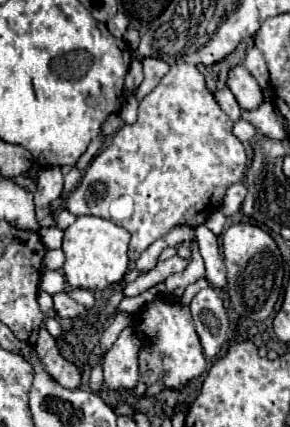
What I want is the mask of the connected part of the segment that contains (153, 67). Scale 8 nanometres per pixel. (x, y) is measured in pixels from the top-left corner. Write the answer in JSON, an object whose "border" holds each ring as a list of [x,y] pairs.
{"border":[[[154,57],[142,59],[142,65],[144,65],[144,81],[142,81],[140,89],[136,91],[136,97],[138,97],[138,99],[146,97],[148,91],[152,91],[152,89],[158,85],[158,81],[160,81],[160,79],[168,73],[168,69],[170,69],[170,65],[168,65],[166,61],[154,59]]]}

